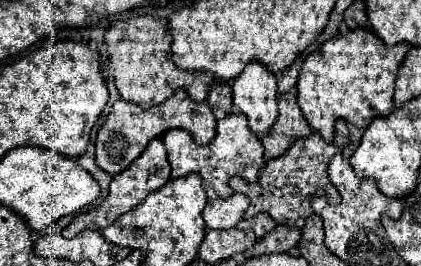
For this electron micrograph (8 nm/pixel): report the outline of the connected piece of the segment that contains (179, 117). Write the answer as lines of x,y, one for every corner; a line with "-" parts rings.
177,90
169,100
165,100
159,106
153,106
149,110
141,110
137,104
125,104
125,100
117,100
113,104
111,114
107,116
105,126
101,126
97,136
97,152
95,162
101,170
107,174
119,174
123,172
145,148
153,138
159,138
167,130
181,128
197,136
197,144
209,144
215,136
215,116
211,112
211,106
207,102
193,102
189,96
185,96
185,90

